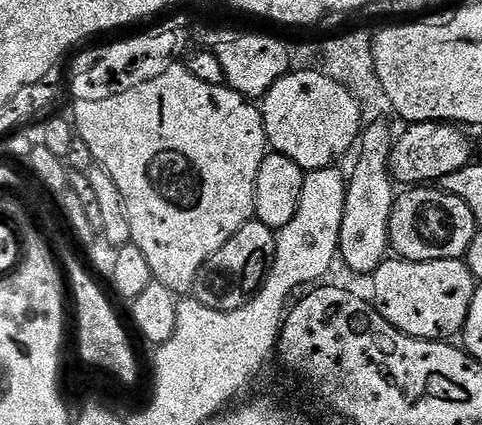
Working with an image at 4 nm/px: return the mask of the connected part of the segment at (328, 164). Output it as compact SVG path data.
M289 70L278 82L274 82L274 86L270 86L270 90L262 98L259 110L264 119L269 149L290 158L290 162L298 162L298 166L305 173L317 171L319 168L331 168L353 151L357 147L362 125L366 120L361 104L346 85L315 70Z

